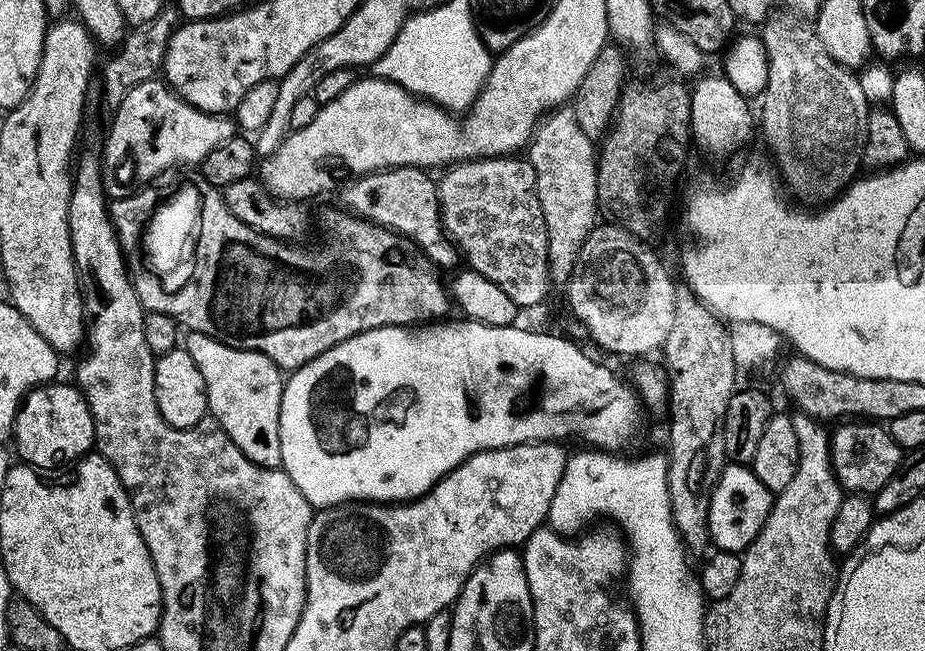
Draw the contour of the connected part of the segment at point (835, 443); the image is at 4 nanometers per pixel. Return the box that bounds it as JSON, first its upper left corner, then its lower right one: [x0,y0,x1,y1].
[832,422,902,494]

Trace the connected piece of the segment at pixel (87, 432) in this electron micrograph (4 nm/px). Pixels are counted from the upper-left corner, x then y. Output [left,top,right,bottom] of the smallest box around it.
[12,383,96,470]

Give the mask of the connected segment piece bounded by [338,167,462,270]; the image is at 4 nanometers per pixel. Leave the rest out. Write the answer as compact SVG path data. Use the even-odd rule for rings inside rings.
M385 168L382 172L371 172L368 176L361 176L351 182L345 183L339 189L339 203L354 216L361 216L371 224L381 224L392 232L397 232L408 240L413 240L423 250L426 258L441 270L447 268L455 269L456 263L461 263L462 257L455 244L452 243L449 235L444 230L444 224L440 221L440 194L435 179L431 180L425 169L414 168Z

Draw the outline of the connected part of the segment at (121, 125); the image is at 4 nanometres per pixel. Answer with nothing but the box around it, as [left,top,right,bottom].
[102,79,237,182]

